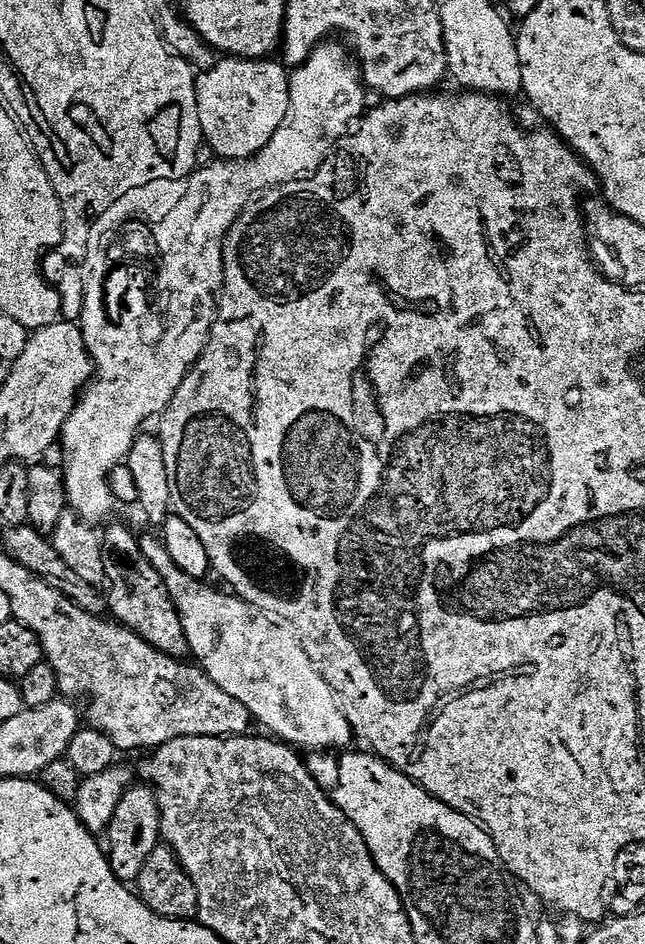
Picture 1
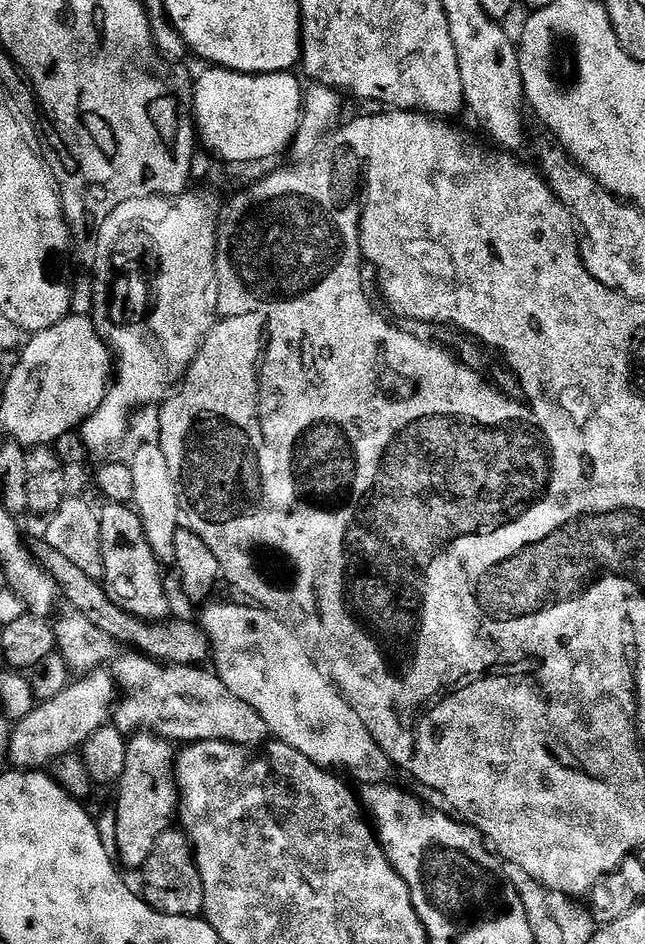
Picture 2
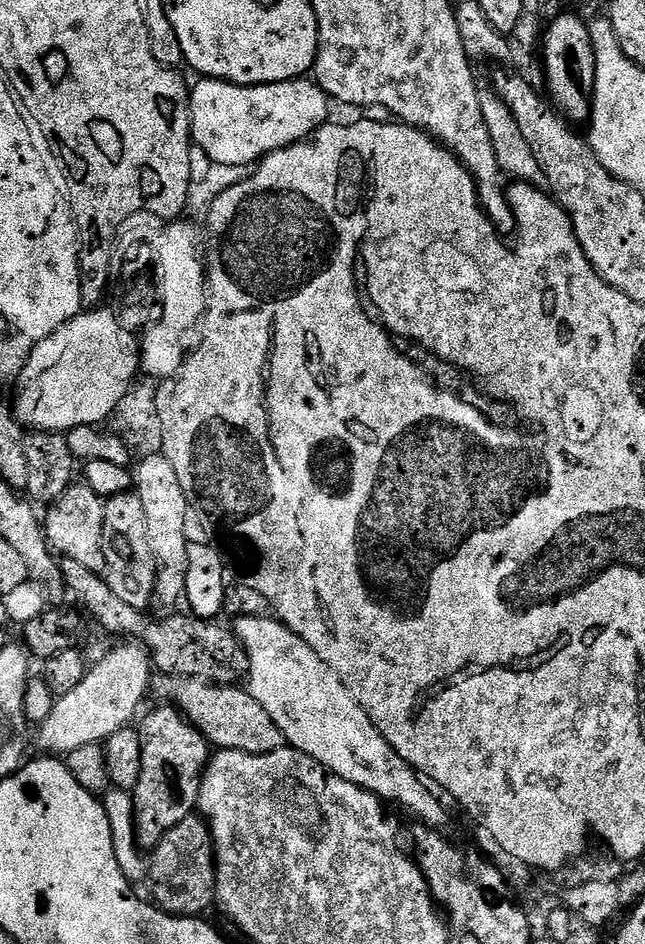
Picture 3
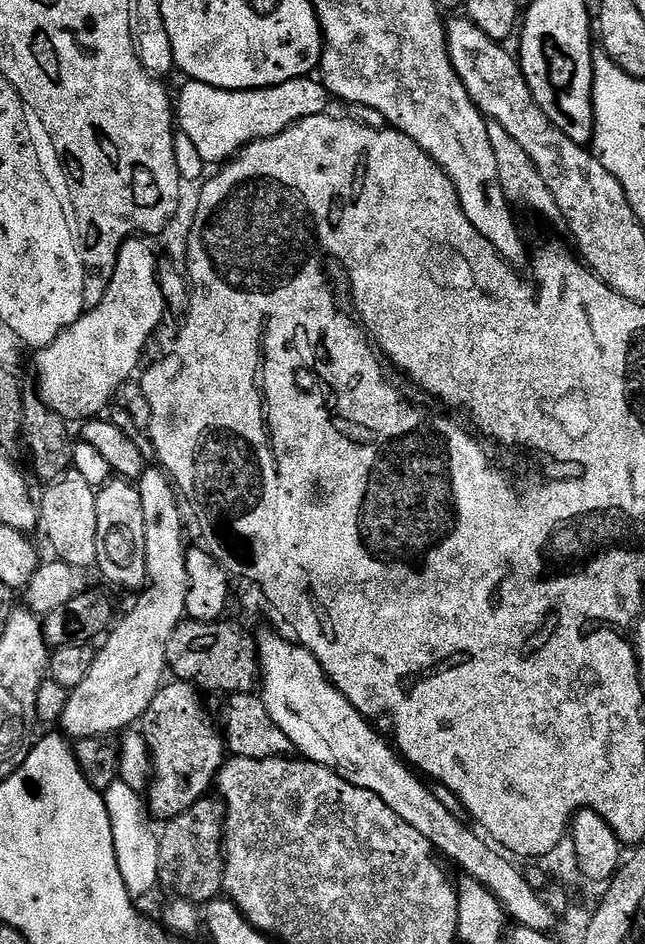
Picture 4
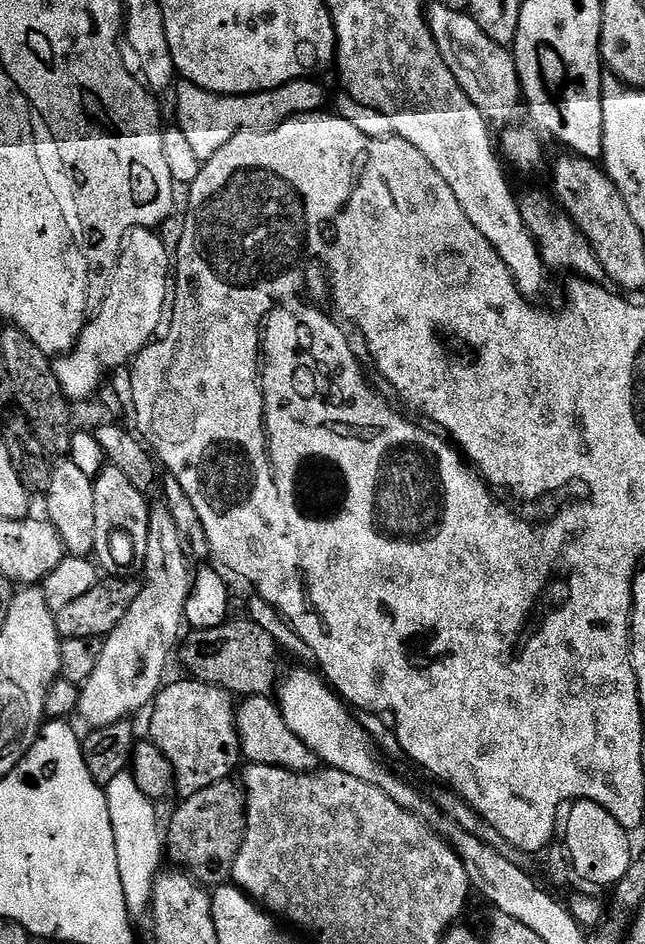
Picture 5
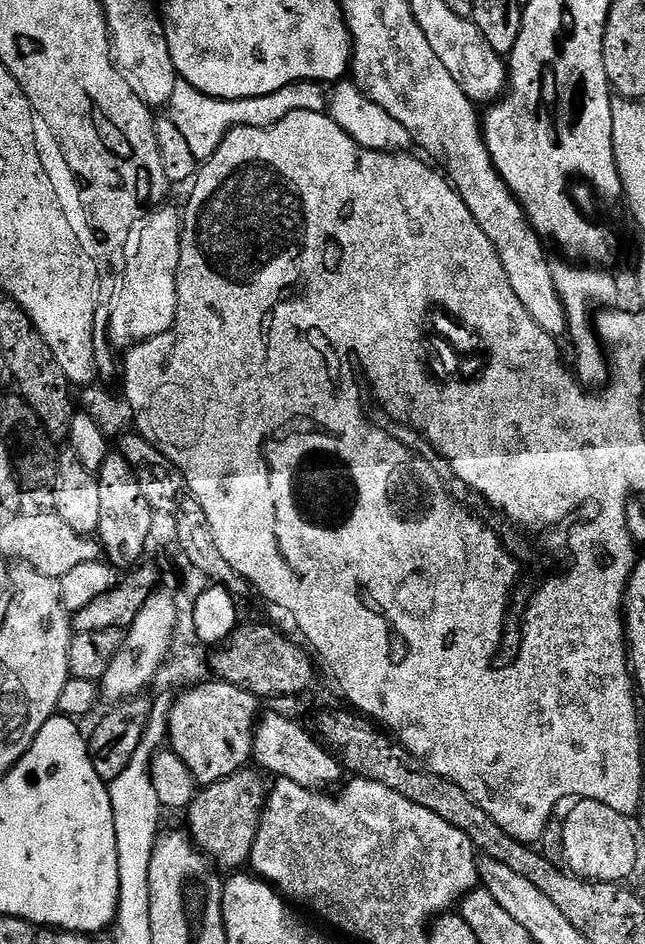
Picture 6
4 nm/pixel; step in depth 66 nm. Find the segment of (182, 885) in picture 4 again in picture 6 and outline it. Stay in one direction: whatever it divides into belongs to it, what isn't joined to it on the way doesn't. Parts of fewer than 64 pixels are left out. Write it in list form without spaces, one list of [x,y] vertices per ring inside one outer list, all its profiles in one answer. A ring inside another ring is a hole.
[[[245,766],[239,772],[201,787],[186,809],[187,835],[221,873],[235,873],[251,861],[252,847],[260,829],[260,815],[264,812],[269,793],[266,784],[264,788],[263,778],[259,771]]]

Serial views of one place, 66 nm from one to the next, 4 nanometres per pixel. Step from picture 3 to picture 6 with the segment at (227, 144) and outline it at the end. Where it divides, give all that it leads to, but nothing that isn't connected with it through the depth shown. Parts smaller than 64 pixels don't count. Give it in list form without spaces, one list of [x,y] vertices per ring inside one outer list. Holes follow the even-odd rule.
[[[177,79],[174,94],[166,105],[167,119],[178,128],[190,151],[198,162],[212,157],[226,134],[235,128],[268,128],[282,118],[295,112],[324,112],[328,106],[329,93],[324,92],[325,85],[320,82],[301,82],[291,84],[274,94],[266,94],[249,100],[219,100],[198,91],[190,82]]]

